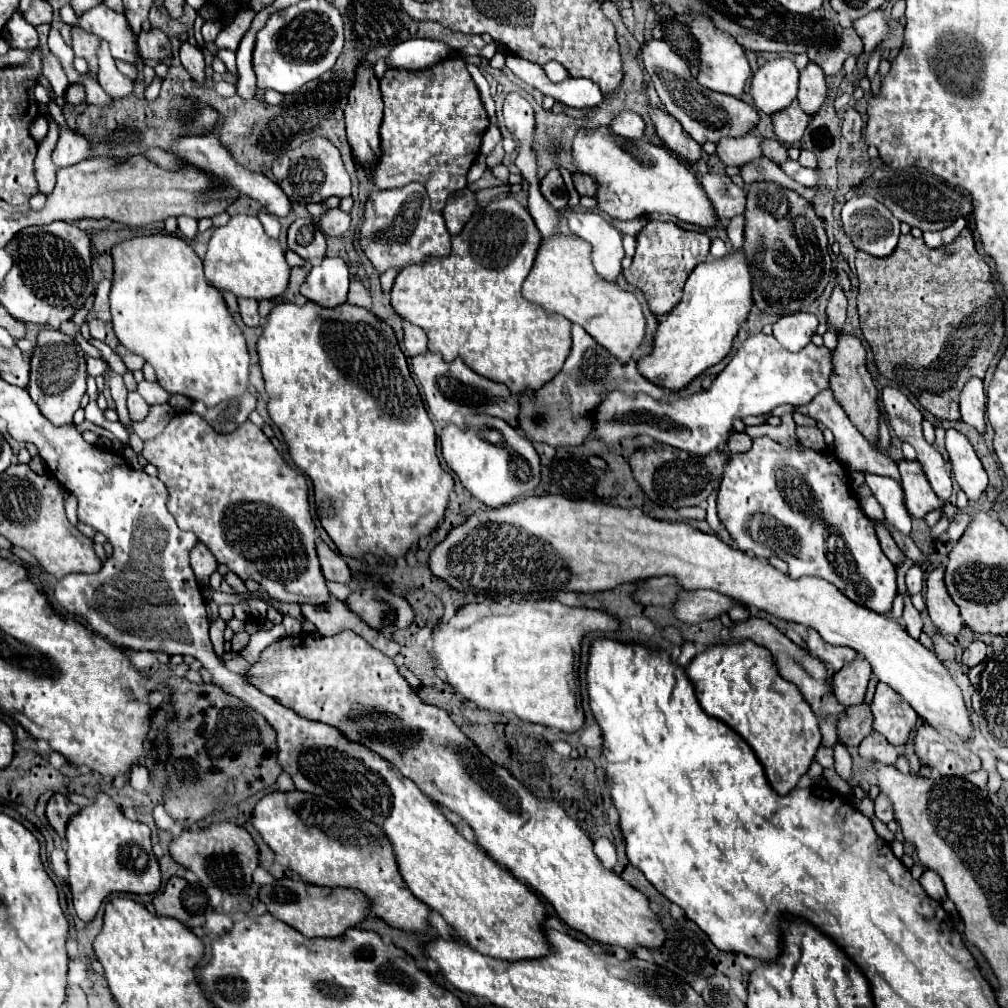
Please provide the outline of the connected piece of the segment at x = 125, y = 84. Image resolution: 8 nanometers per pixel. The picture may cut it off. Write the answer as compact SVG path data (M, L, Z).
M102 42L98 50L98 60L100 60L100 70L98 70L98 82L104 88L106 94L112 98L124 98L132 94L134 82L126 78L114 64L114 58L110 56L110 48Z

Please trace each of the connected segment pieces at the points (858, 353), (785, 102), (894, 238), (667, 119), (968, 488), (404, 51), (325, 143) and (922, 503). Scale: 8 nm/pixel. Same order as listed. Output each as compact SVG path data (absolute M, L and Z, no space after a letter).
M842 334L838 340L838 346L832 356L833 373L830 377L830 388L836 402L844 408L850 422L858 428L858 432L872 444L878 444L878 418L880 418L880 406L878 406L878 390L872 382L870 372L866 370L866 352L860 344L860 340L852 334Z
M776 58L766 62L752 76L750 96L756 108L768 116L784 110L796 98L798 92L798 68L788 58Z
M860 196L860 198L850 198L844 208L842 208L842 228L848 234L848 238L854 242L856 248L866 250L872 256L884 258L890 256L898 244L898 236L900 236L900 220L894 218L894 214L890 214L890 210L886 210L886 206L882 206L876 198L870 196Z
M652 106L652 108L650 108L650 118L652 118L654 126L656 126L658 136L664 140L664 144L668 146L670 152L682 156L682 158L688 160L688 162L696 162L696 160L700 158L702 146L698 146L698 142L694 142L694 140L684 132L682 124L680 124L674 116L670 116L670 114L666 114L664 110Z
M954 428L946 430L946 452L958 486L970 502L976 502L988 486L988 476L968 438Z
M410 38L400 42L386 58L390 68L406 68L406 70L424 70L452 54L450 46L436 40L424 38Z
M312 138L300 144L298 148L284 152L274 160L272 172L276 176L278 186L282 186L282 190L292 202L310 204L310 202L322 202L330 196L338 198L350 196L350 176L342 164L338 148L326 138Z
M900 460L898 468L900 468L900 476L902 476L902 488L906 494L908 512L914 518L924 518L930 510L942 508L942 502L938 502L938 496L932 492L930 484L916 460Z

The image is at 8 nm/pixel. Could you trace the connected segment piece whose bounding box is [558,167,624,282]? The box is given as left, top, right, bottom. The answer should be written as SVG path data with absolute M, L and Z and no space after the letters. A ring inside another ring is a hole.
M558 167L564 183L566 184L566 189L569 193L569 201L565 207L564 213L568 216L568 224L570 224L570 230L580 236L582 240L586 240L590 246L592 246L592 262L594 262L594 270L600 278L604 278L606 282L616 282L618 274L622 272L622 258L624 258L624 250L622 250L622 236L610 226L608 220L604 220L600 214L594 214L594 212L582 212L582 214L576 214L573 212L573 208L579 203L580 195L576 191L571 172L563 167Z

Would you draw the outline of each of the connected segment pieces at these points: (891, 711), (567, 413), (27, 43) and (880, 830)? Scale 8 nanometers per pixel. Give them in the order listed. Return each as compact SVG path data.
M878 682L870 710L874 716L874 730L882 734L892 746L904 746L918 718L914 708L890 686Z
M572 326L572 350L562 366L562 370L534 392L534 402L530 396L522 394L518 400L518 428L530 442L544 442L554 448L560 446L580 446L590 438L592 424L574 424L576 418L586 418L602 404L606 392L620 390L628 396L650 394L654 400L664 396L664 388L648 382L636 370L636 360L620 362L606 348L602 348L584 328Z
M14 12L14 16L8 20L8 32L10 32L10 46L12 48L20 48L20 50L32 50L34 46L38 46L38 34L36 28L30 26L28 22L24 22L24 18Z
M874 815L870 818L873 827L882 839L886 840L886 842L891 843L895 839L894 833L892 833L886 824L881 822L879 819L877 819Z

